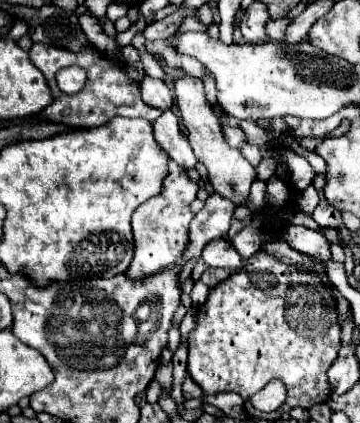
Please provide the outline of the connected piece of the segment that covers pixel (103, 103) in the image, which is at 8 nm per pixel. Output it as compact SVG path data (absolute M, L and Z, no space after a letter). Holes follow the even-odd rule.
M36 43L32 45L30 51L46 51L46 77L52 79L48 81L50 89L52 89L52 95L54 95L54 101L52 105L48 105L40 117L42 119L48 119L48 121L54 121L54 123L66 123L66 125L76 125L76 127L100 127L100 125L106 125L112 117L144 117L148 121L156 121L162 111L160 109L154 109L154 107L148 107L142 99L140 99L140 91L136 91L136 87L130 83L126 71L118 65L114 65L112 61L108 61L102 53L82 53L82 55L74 55L74 53L68 53L68 51L62 51L62 49L56 49L56 47L48 47L48 45L42 45L42 43ZM70 65L78 65L82 69L86 69L86 85L82 91L74 93L74 95L68 95L68 93L62 93L56 85L56 73L62 69L62 67L70 67Z

